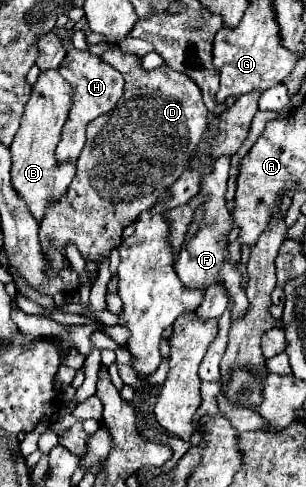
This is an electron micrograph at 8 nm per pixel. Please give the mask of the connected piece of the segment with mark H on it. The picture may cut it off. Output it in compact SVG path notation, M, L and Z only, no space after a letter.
M69 50L67 56L63 58L61 66L59 66L63 78L69 80L69 84L73 84L75 88L75 102L73 102L73 110L69 114L69 120L63 128L63 136L61 142L57 144L55 156L57 162L69 162L79 158L83 146L85 146L85 128L91 120L95 120L101 114L107 114L109 110L115 108L115 104L119 102L119 98L123 96L123 76L109 64L105 64L101 58L89 54L89 52L81 52L81 50Z

